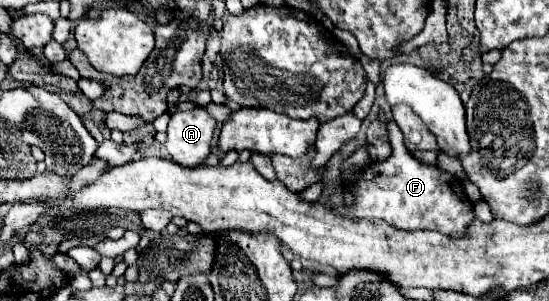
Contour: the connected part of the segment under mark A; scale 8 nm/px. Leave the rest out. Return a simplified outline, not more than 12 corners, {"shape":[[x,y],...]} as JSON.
{"shape":[[202,108],[176,112],[166,150],[186,168],[212,150],[216,120]]}

